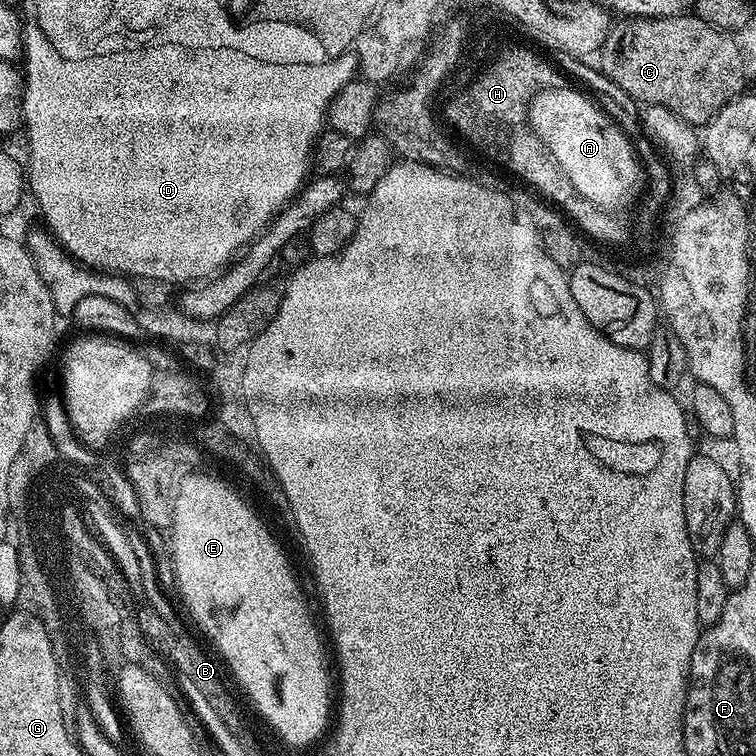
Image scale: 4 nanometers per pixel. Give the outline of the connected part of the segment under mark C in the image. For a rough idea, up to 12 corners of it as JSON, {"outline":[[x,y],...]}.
{"outline":[[631,19],[598,59],[633,101],[695,128],[744,92],[697,20]]}

